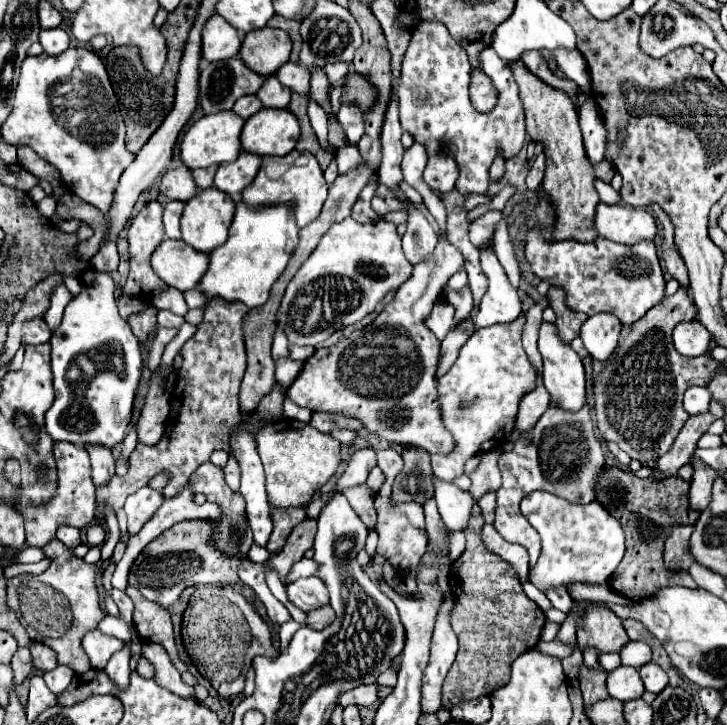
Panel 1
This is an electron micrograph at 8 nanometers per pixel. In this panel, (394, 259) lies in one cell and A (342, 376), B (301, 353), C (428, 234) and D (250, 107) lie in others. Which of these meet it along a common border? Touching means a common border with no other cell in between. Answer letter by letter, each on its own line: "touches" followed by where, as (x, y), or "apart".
A: touches (406, 280)
B: touches (302, 345)
C: touches (404, 254)
D: apart

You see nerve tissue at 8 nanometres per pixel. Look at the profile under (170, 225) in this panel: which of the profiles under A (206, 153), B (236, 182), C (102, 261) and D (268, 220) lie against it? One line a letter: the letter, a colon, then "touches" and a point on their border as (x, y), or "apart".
A: apart
B: apart
C: apart
D: apart

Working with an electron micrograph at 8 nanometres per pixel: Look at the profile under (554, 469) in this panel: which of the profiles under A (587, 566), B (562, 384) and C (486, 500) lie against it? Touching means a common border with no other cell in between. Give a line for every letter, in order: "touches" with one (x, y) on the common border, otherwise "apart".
A: touches (533, 526)
B: touches (571, 410)
C: touches (494, 507)

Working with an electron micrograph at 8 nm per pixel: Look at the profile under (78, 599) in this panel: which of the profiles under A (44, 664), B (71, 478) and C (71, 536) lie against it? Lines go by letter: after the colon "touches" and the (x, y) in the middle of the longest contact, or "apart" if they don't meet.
A: touches (48, 646)
B: touches (49, 541)
C: touches (64, 544)

